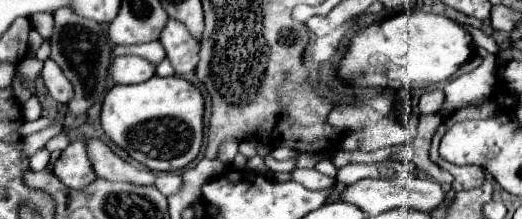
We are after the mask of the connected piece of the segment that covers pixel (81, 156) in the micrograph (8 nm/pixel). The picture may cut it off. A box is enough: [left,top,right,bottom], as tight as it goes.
[53,141,95,189]

